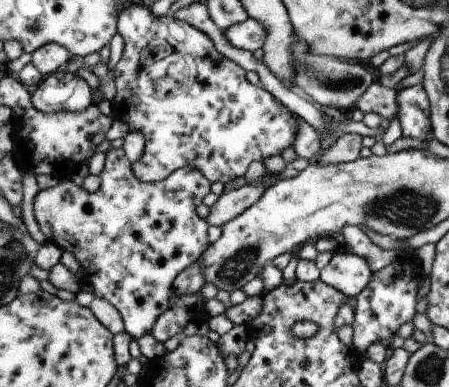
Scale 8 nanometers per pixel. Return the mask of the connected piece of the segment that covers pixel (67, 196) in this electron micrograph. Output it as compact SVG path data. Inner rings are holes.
M114 148L107 153L97 191L86 192L63 175L57 185L36 194L34 216L46 241L72 251L82 266L84 283L92 286L94 296L105 298L118 309L126 331L141 343L142 338L152 332L160 316L170 310L176 277L188 265L196 264L211 245L208 240L210 224L196 212L206 195L210 194L210 184L204 173L192 166L178 169L160 182L142 182L136 178L124 148Z

